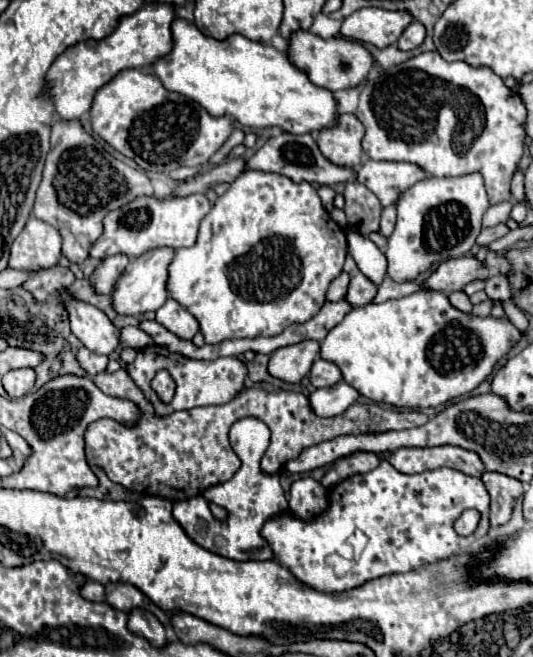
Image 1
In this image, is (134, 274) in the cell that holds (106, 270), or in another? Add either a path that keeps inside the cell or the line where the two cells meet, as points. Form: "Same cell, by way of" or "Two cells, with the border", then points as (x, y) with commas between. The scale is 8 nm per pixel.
Two cells, with the border (112, 296), (112, 294), (114, 293), (114, 284), (119, 280), (119, 277), (123, 274), (123, 271), (125, 271), (127, 265), (130, 263), (130, 260)

